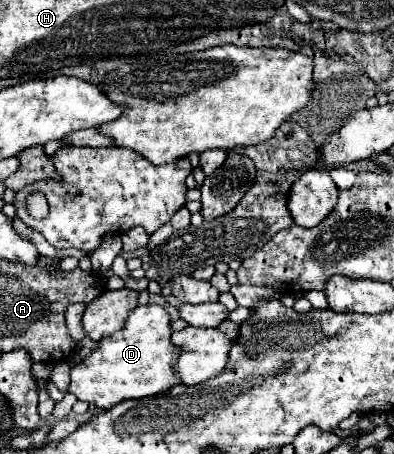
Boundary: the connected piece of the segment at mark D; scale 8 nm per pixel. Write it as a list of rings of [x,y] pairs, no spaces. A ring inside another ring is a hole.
[[[158,304],[138,306],[126,320],[126,328],[106,336],[100,346],[70,372],[70,388],[78,400],[94,402],[102,410],[110,410],[122,400],[148,398],[168,392],[180,384],[174,374],[180,348],[172,344],[172,320],[170,314]]]

